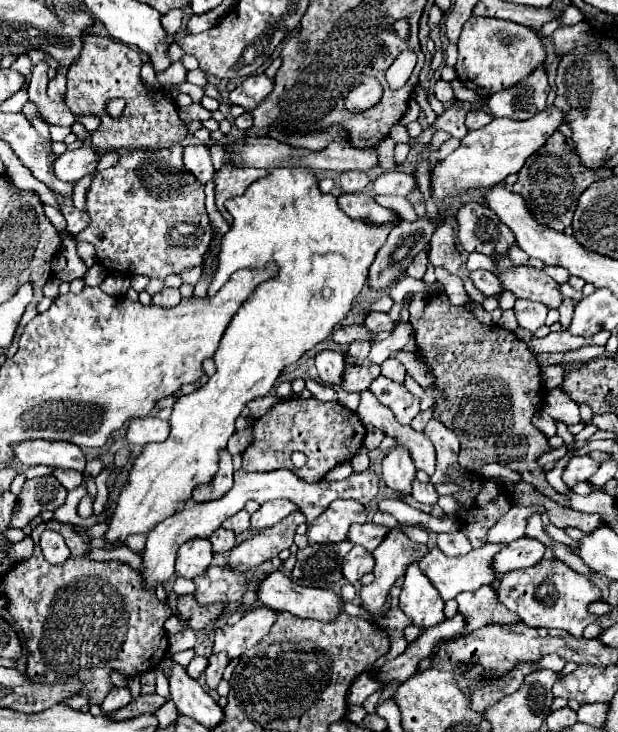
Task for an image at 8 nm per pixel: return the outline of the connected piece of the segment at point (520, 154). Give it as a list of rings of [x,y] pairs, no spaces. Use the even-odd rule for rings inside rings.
[[[548,106],[544,112],[524,122],[516,122],[510,118],[494,118],[490,124],[468,132],[462,138],[460,146],[448,158],[440,160],[434,166],[430,174],[432,198],[444,200],[448,196],[456,196],[462,192],[470,192],[478,188],[482,190],[492,188],[494,184],[502,182],[508,174],[518,172],[524,160],[546,142],[548,134],[552,134],[560,122],[564,122],[564,114],[556,110],[554,106]]]

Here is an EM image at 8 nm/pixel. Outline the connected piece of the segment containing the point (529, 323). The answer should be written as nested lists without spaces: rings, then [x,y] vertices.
[[[516,300],[514,310],[518,324],[530,332],[536,332],[544,324],[548,314],[548,306],[544,306],[542,302],[528,302],[528,300]]]

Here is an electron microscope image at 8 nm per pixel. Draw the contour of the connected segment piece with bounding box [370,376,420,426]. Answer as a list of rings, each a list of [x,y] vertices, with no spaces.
[[[378,376],[372,380],[370,384],[370,392],[384,404],[388,406],[392,412],[394,412],[394,418],[400,422],[400,424],[406,424],[410,426],[414,416],[420,412],[420,400],[416,396],[412,396],[404,384],[398,384],[398,382],[392,382],[384,376]]]

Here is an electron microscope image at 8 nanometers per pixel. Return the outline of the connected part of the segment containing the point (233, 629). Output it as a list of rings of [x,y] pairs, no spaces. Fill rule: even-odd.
[[[256,608],[240,618],[234,626],[222,626],[216,630],[212,654],[224,652],[230,660],[242,656],[246,650],[254,648],[270,630],[276,614],[270,608]]]

